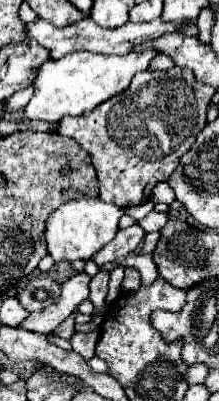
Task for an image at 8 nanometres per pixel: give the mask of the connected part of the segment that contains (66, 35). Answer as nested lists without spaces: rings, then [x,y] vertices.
[[[85,17],[85,19],[77,21],[77,23],[73,23],[73,25],[69,25],[69,27],[61,27],[61,29],[53,27],[51,23],[47,23],[47,21],[43,21],[43,19],[37,19],[35,23],[27,25],[27,37],[35,39],[39,45],[43,45],[45,49],[49,49],[51,59],[57,61],[57,59],[61,59],[61,57],[65,57],[65,55],[69,55],[69,53],[73,53],[73,51],[93,51],[93,53],[127,55],[135,45],[141,45],[141,43],[145,43],[145,41],[153,41],[153,39],[161,37],[163,33],[171,33],[171,31],[177,31],[177,29],[183,31],[183,33],[187,33],[187,37],[199,35],[199,27],[197,27],[197,23],[193,23],[193,21],[173,21],[173,23],[165,23],[165,21],[161,21],[161,19],[155,19],[155,21],[147,21],[147,23],[143,23],[143,25],[127,21],[127,23],[121,25],[121,27],[103,29],[103,27],[95,25],[95,21],[91,21],[89,17]]]

